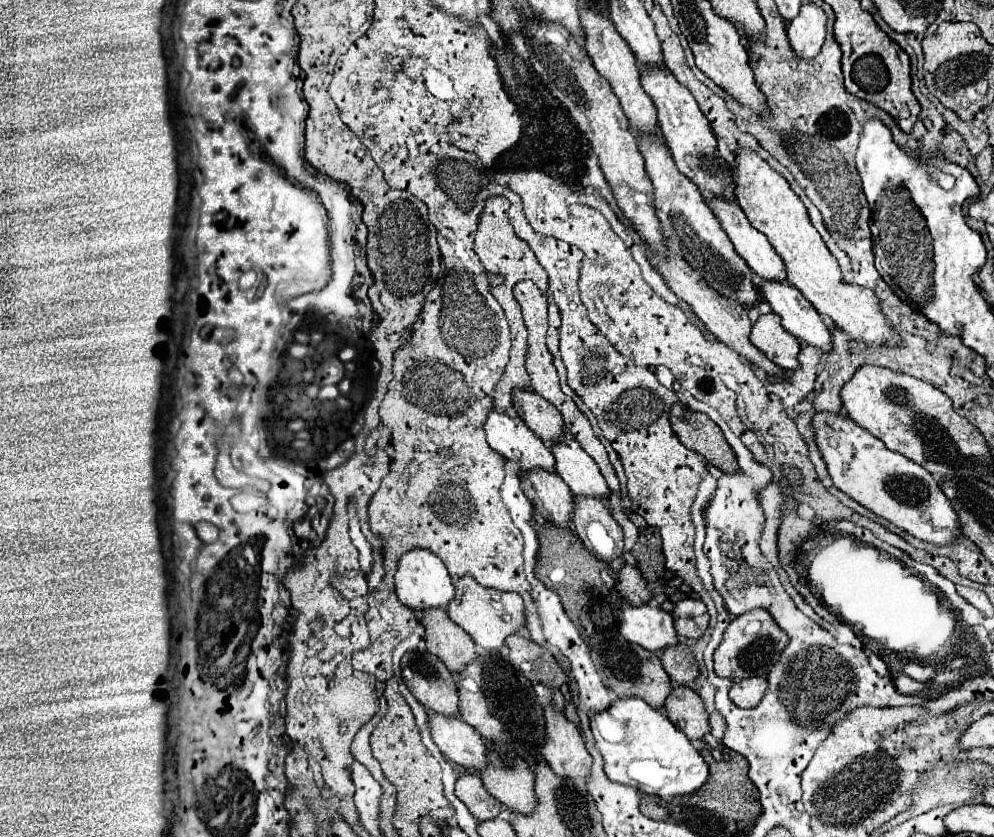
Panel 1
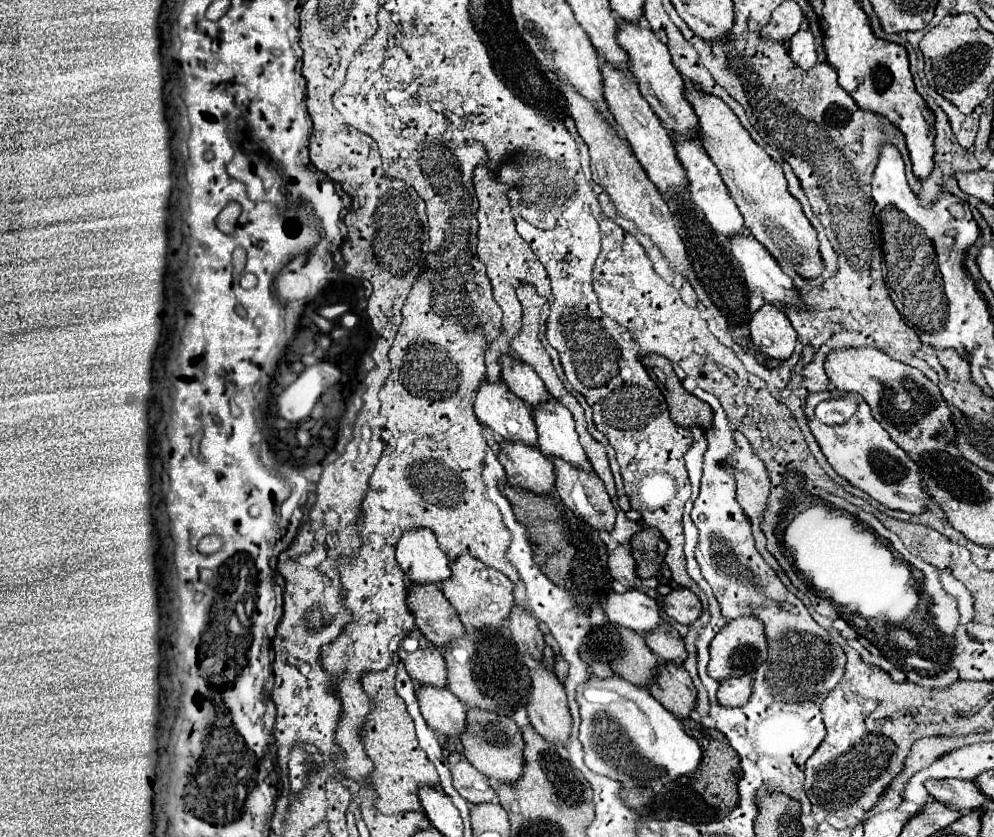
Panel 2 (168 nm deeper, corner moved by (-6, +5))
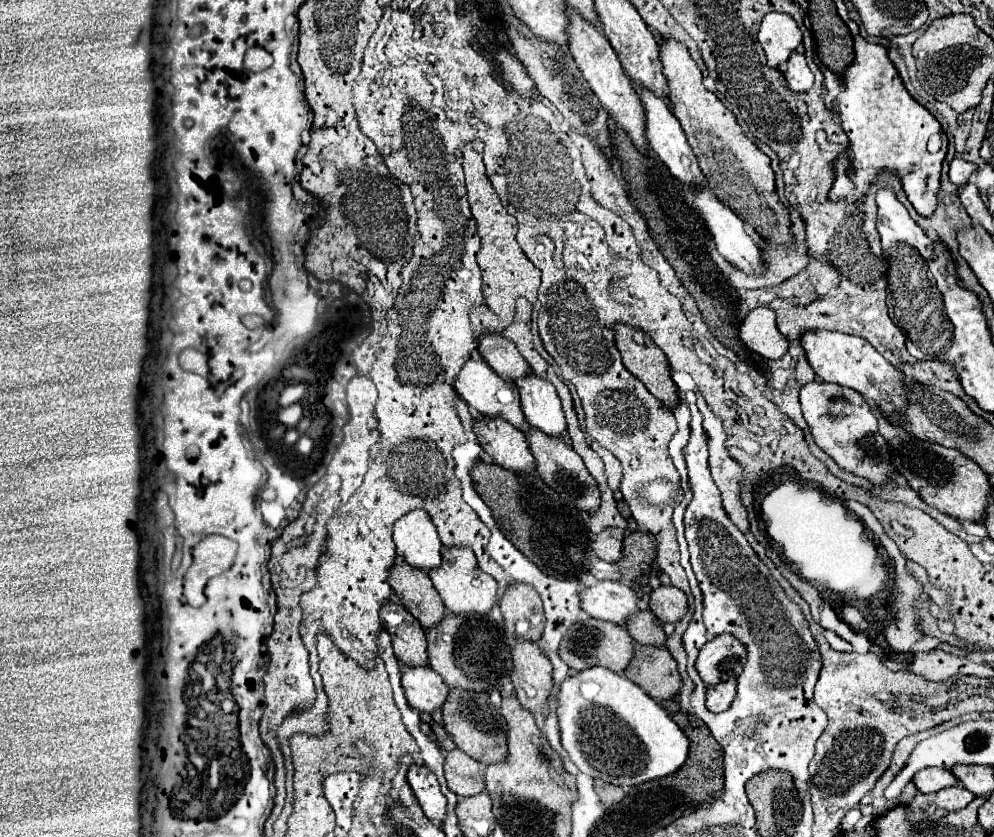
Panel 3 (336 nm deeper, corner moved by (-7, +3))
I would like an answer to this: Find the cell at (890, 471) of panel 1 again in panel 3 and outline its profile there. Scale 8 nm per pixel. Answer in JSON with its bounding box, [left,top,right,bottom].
[802,383,896,487]

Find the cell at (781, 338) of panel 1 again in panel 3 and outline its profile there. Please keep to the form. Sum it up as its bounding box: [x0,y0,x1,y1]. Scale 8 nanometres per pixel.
[740,307,788,359]

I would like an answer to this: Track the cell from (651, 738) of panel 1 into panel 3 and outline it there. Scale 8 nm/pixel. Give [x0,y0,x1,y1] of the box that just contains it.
[558,667,690,785]

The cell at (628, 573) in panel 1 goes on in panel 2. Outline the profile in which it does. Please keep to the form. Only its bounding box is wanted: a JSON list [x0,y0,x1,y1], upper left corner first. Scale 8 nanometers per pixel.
[609,545,637,587]

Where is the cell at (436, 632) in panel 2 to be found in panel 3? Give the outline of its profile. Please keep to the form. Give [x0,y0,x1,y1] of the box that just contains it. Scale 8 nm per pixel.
[388,559,446,629]

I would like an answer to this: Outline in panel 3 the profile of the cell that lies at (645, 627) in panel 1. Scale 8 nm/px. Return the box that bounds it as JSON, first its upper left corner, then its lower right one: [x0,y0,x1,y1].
[580,581,640,625]

